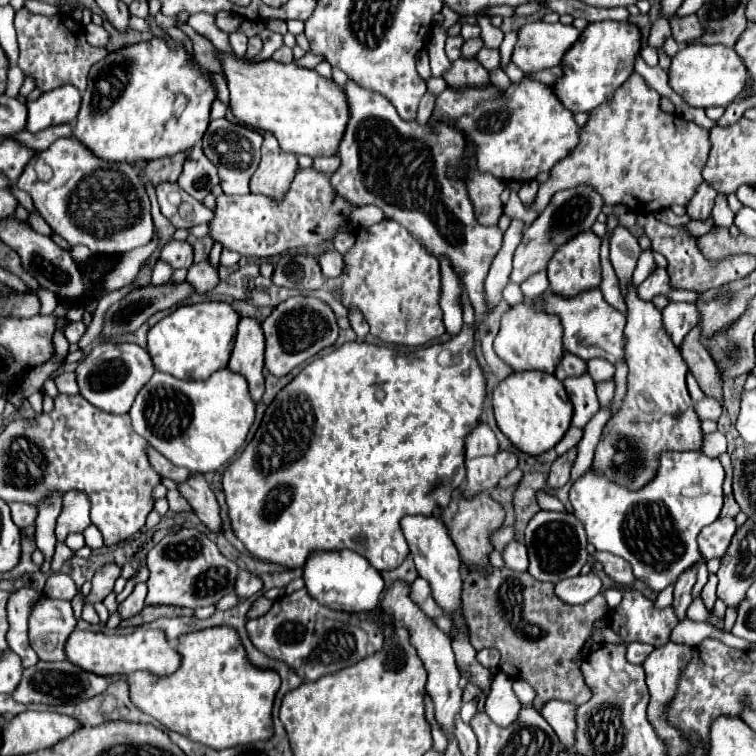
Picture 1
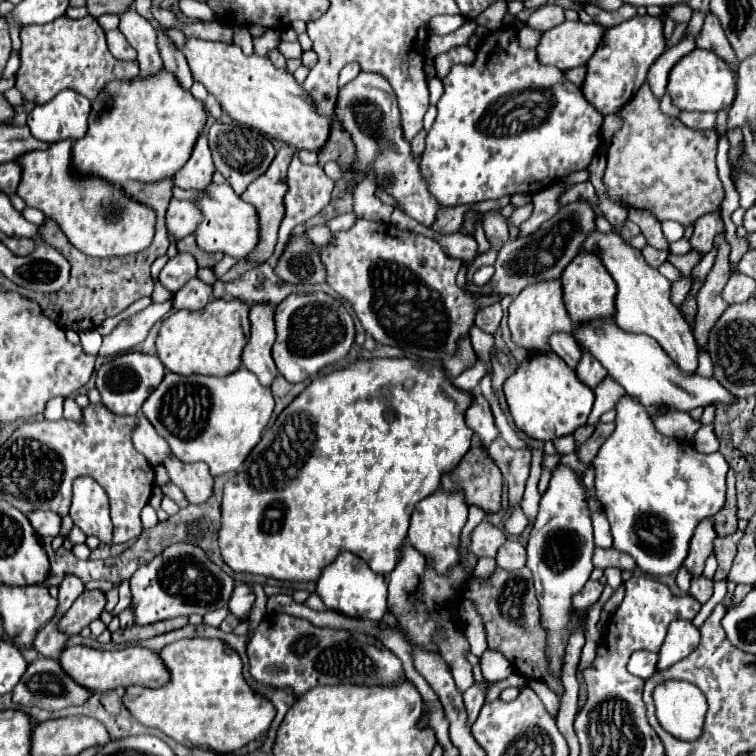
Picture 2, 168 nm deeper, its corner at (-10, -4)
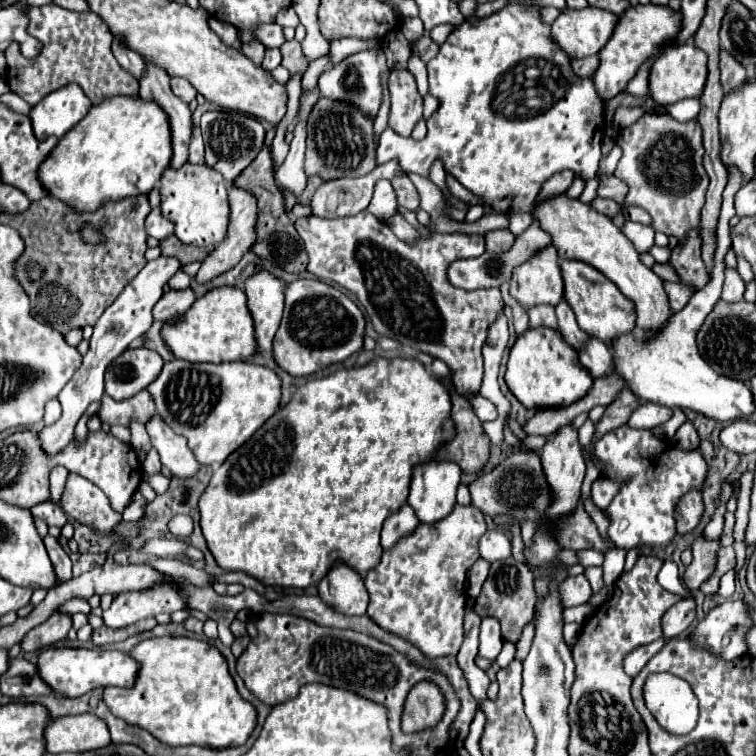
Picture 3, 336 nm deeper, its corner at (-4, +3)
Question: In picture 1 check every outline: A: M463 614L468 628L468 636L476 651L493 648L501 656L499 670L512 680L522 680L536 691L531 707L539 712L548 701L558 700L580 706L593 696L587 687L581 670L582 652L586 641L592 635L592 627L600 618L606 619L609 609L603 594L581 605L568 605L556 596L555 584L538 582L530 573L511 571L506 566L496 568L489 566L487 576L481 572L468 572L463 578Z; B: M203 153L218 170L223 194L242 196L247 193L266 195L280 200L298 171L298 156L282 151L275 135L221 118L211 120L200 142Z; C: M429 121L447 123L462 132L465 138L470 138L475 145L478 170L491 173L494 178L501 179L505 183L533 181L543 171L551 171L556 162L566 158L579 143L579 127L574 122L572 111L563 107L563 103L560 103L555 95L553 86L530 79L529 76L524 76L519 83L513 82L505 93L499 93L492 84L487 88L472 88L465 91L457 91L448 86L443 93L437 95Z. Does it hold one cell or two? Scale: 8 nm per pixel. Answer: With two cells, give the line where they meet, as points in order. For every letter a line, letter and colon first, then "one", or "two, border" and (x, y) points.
A: one
B: two, border (264, 133), (260, 147), (260, 159), (249, 181), (249, 189), (251, 191)
C: one

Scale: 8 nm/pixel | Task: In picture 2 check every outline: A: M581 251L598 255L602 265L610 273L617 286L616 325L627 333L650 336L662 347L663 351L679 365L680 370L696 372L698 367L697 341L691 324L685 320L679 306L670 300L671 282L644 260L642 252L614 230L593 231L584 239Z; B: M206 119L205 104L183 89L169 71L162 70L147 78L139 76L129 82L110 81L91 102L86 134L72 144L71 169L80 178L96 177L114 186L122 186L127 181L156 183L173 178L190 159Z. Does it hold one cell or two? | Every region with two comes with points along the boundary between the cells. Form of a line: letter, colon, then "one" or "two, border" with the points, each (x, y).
A: one
B: one

